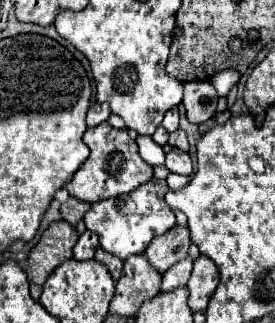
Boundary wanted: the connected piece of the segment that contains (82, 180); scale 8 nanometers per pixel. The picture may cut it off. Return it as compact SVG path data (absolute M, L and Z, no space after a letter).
M101 123L97 127L89 127L83 135L83 141L91 149L91 155L67 183L67 191L75 199L87 203L103 201L121 193L129 193L153 177L153 167L141 159L137 143L131 141L127 129L115 129L109 123Z

